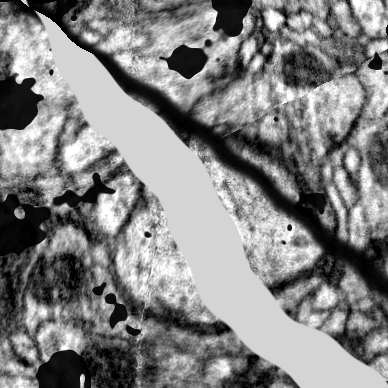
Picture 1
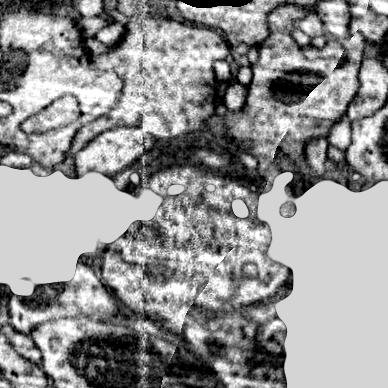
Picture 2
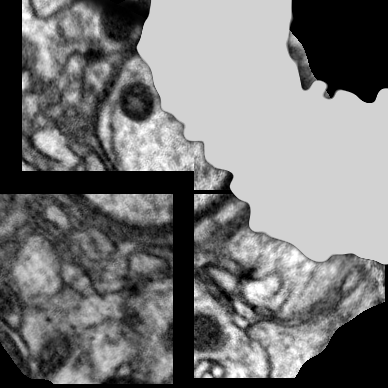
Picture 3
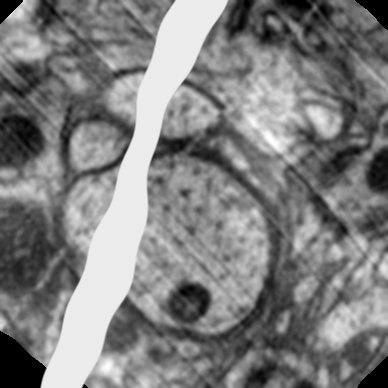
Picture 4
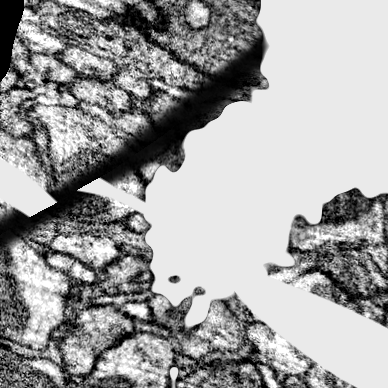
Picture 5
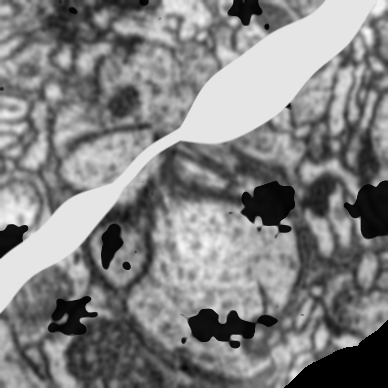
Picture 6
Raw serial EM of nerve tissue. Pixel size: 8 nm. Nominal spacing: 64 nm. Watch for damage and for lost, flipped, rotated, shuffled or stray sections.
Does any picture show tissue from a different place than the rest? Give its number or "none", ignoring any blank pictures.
5

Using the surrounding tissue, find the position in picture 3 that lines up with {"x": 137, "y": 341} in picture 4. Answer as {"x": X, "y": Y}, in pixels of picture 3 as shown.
{"x": 110, "y": 39}

